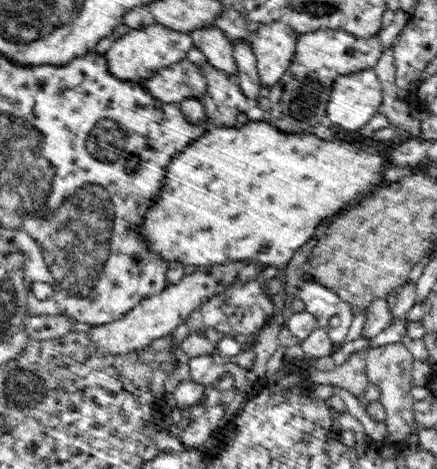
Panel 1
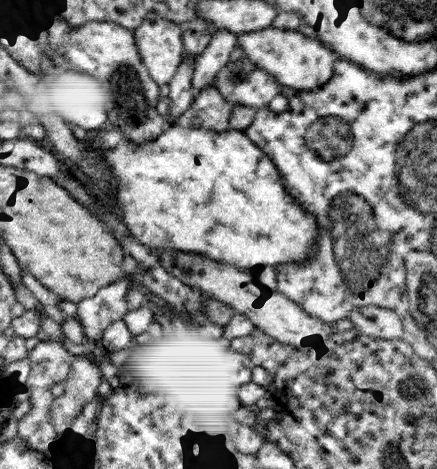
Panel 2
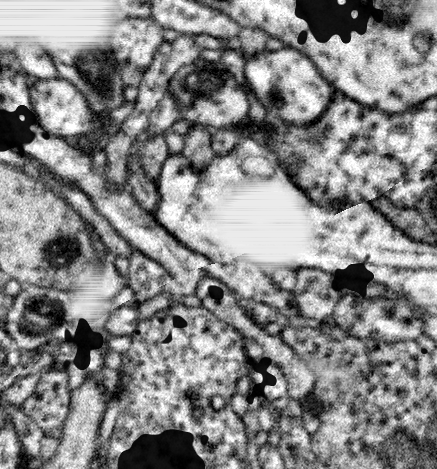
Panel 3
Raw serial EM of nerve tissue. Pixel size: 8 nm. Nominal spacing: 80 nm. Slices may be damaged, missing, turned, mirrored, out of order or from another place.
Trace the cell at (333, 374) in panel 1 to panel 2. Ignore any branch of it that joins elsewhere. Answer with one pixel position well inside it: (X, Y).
(85, 377)

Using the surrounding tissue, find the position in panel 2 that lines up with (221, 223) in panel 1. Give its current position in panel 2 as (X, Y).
(215, 223)

